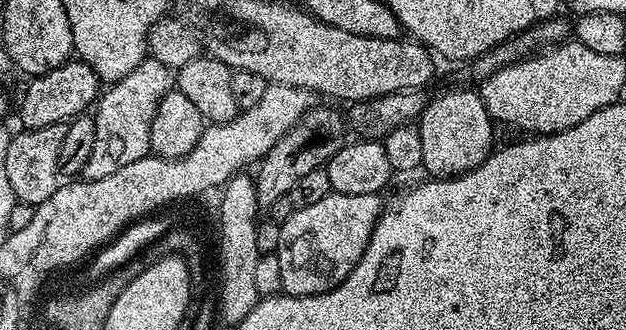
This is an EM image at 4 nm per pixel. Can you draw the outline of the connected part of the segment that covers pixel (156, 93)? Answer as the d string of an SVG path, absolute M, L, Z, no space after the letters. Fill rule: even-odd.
M146 57L142 63L135 65L135 69L131 69L131 73L127 73L127 77L110 82L106 87L109 88L100 92L95 104L95 149L91 149L91 157L83 172L87 179L107 177L115 173L115 169L123 169L123 165L131 165L131 161L139 161L150 154L151 121L155 117L155 109L159 109L159 101L163 101L165 94L171 90L171 71L152 57Z

